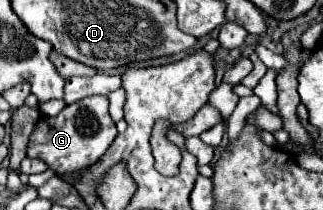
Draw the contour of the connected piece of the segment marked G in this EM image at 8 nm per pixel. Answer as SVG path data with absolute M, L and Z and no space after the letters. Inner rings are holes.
M87 96L75 104L65 106L57 116L41 118L37 122L27 144L27 158L43 160L59 176L99 160L115 136L117 128L107 112L107 96Z

